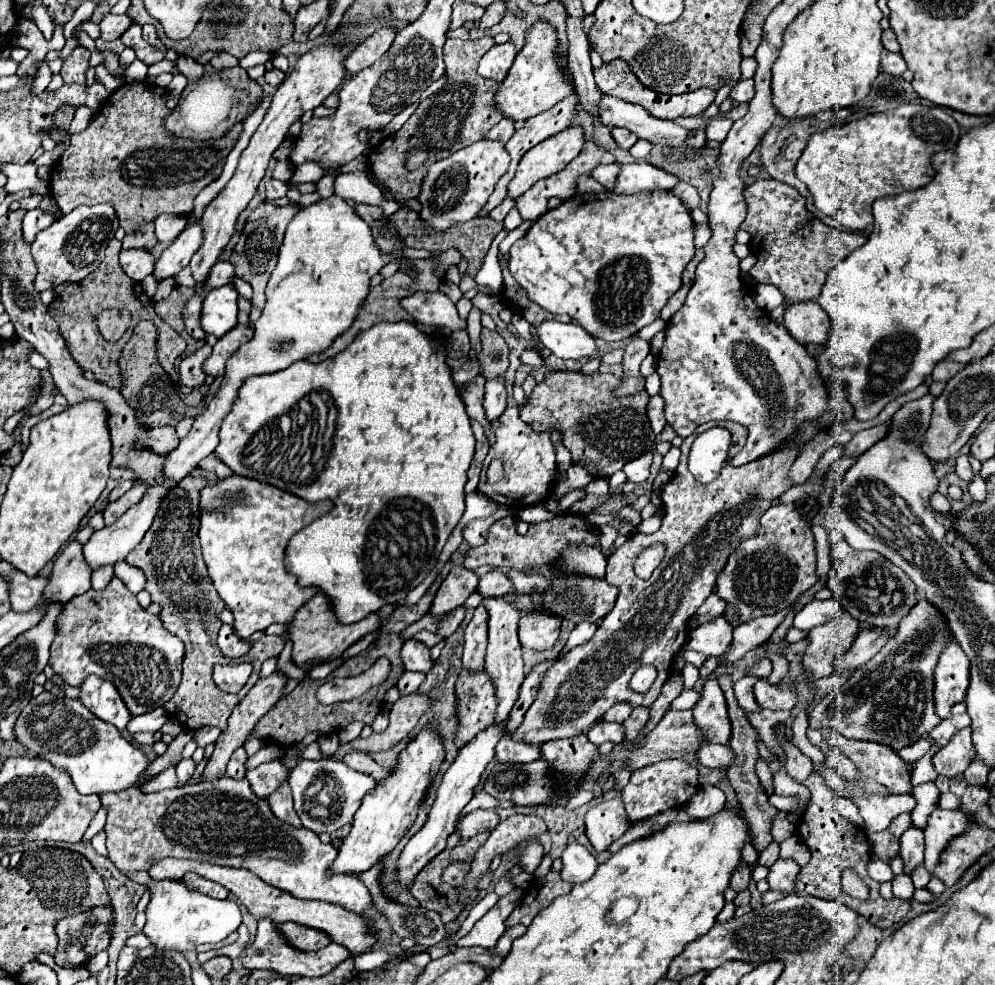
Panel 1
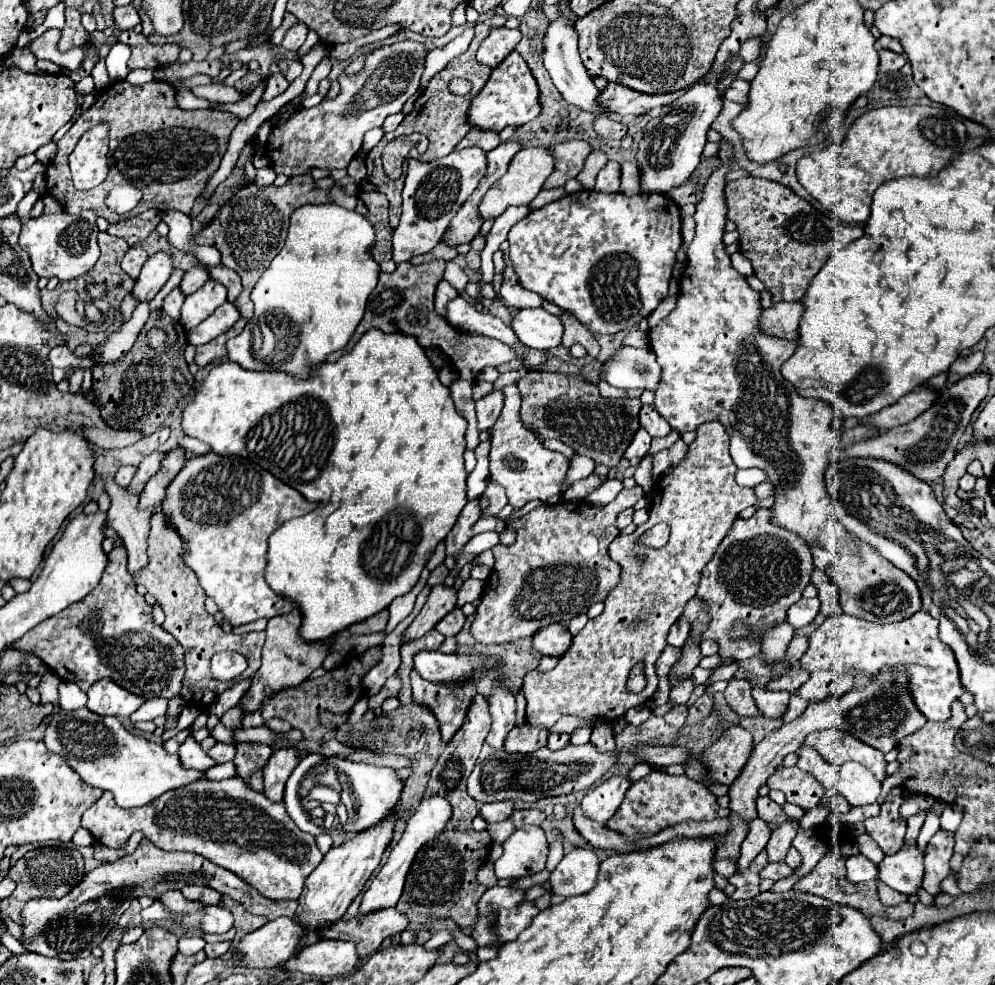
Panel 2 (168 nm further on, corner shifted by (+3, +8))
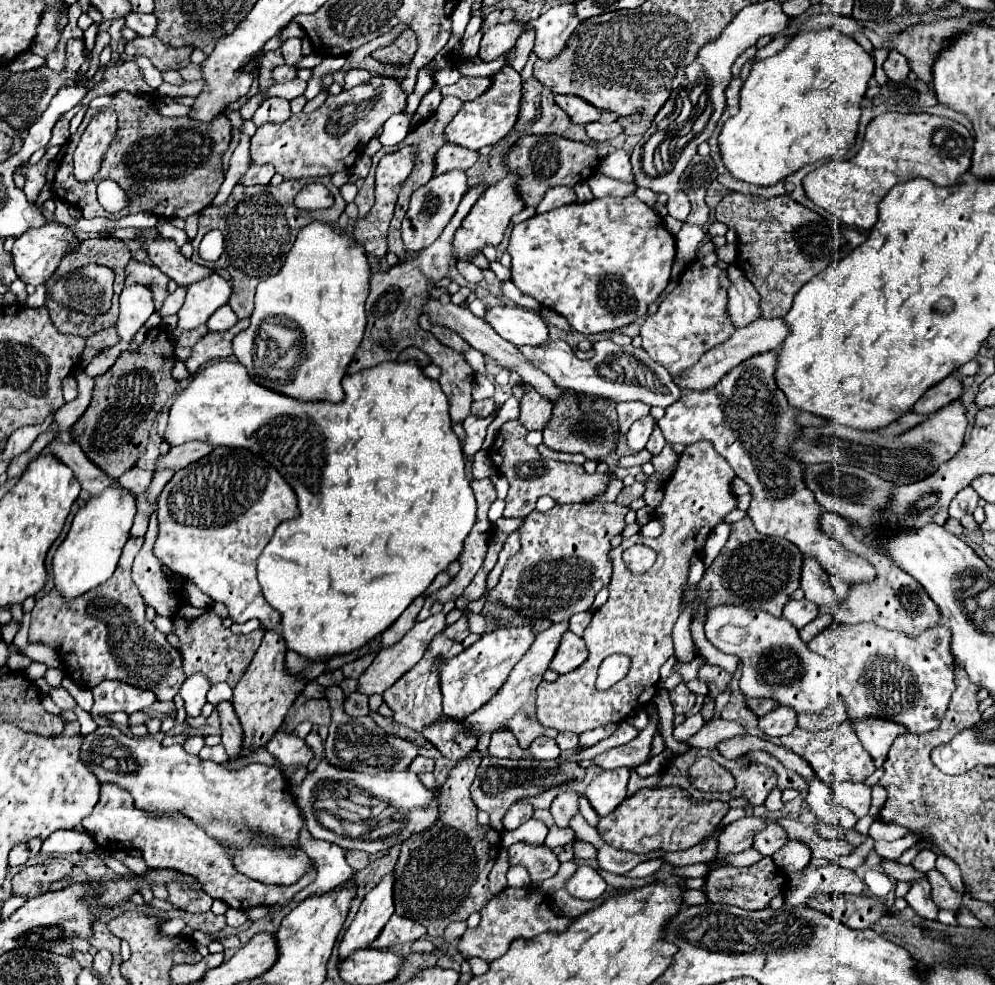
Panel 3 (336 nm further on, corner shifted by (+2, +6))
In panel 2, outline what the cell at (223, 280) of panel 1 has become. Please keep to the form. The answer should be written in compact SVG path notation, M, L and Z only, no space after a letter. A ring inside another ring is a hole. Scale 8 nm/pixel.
M200 263L200 265L192 267L192 269L184 275L184 279L182 279L182 283L180 283L180 289L182 289L186 295L190 295L190 293L198 291L208 279L210 279L210 273L208 273L206 265Z

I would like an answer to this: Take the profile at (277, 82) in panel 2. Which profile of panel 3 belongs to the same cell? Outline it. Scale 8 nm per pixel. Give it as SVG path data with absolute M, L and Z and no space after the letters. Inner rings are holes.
M269 97L261 103L261 107L255 111L253 115L253 123L257 127L265 125L265 123L283 123L291 117L291 109L289 109L289 101L281 99L281 97Z

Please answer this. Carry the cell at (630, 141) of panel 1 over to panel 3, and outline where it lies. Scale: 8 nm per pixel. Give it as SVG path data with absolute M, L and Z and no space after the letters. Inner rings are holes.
M593 121L593 123L585 125L585 131L587 131L589 139L593 139L593 141L607 141L607 139L617 137L623 131L623 127L621 127L619 121L613 121L613 123Z

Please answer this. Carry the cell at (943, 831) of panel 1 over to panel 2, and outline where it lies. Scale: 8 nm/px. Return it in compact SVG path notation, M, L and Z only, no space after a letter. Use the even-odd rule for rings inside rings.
M936 831L936 835L926 845L924 853L924 881L922 887L936 895L940 893L940 881L950 873L950 857L954 849L954 833L950 831Z

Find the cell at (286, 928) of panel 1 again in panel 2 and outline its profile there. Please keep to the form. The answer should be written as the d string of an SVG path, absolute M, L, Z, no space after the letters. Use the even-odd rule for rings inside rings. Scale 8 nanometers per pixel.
M288 917L268 921L264 927L248 933L236 945L234 953L240 953L242 965L250 967L276 967L298 953L300 939L306 935L304 927Z

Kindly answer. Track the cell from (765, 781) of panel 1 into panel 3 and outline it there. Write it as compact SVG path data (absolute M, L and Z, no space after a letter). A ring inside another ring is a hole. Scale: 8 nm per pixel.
M774 789L767 799L765 800L764 806L769 811L777 811L780 810L783 807L783 802L781 800L782 792L779 789Z

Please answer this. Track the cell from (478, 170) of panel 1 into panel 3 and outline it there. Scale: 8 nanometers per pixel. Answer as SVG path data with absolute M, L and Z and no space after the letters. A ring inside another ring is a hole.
M451 171L439 177L433 177L427 185L417 189L411 197L411 205L403 217L401 233L403 233L403 245L407 251L423 251L431 243L437 241L441 231L447 227L449 219L453 217L459 201L463 199L463 193L467 189L467 175L465 171Z

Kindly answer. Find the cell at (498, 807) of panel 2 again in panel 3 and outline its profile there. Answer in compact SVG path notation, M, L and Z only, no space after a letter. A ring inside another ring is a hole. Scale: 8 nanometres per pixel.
M517 801L509 807L509 811L503 817L503 827L505 829L517 829L521 823L529 821L533 817L533 805L525 803L525 801Z

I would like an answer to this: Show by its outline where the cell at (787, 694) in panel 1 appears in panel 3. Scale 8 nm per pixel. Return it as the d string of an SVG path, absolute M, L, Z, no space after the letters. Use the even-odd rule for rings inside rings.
M777 707L759 719L759 729L769 737L785 737L797 727L797 713L787 707Z

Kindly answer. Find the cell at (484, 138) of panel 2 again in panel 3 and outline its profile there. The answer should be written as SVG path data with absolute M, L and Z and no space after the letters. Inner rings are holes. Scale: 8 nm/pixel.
M443 145L435 157L435 175L453 171L453 169L469 169L477 161L477 153L463 151L459 145Z

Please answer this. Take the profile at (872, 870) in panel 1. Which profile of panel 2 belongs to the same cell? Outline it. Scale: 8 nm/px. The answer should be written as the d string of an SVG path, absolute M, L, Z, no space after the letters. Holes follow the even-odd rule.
M862 853L854 855L848 859L846 863L846 877L852 883L862 883L862 881L872 881L878 879L878 865L872 863L870 859L866 859Z

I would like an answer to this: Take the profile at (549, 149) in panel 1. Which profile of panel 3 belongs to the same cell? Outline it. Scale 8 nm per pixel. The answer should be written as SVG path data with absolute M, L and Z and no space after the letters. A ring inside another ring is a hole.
M507 175L503 181L499 181L497 185L489 187L489 189L477 199L477 203L471 207L469 215L463 219L463 223L461 223L461 227L457 229L455 239L453 239L453 249L455 249L457 261L471 261L477 253L483 251L483 247L487 247L487 245L497 247L497 245L503 241L505 229L507 229L511 217L525 207L525 205L519 201L519 195L517 195L517 189L515 189L515 181L517 181L515 175Z

